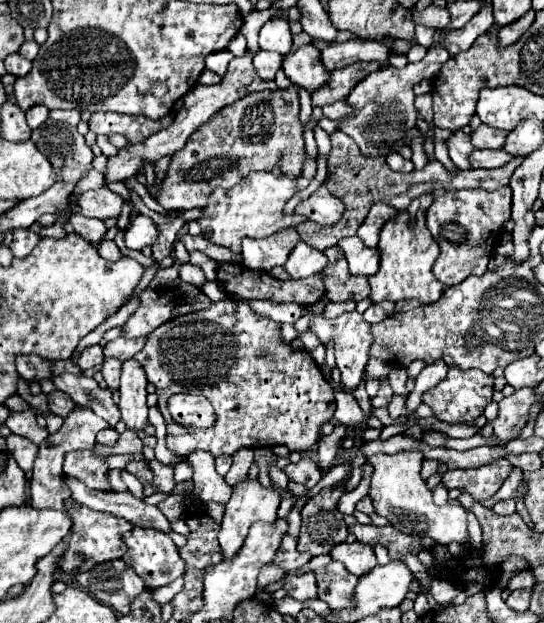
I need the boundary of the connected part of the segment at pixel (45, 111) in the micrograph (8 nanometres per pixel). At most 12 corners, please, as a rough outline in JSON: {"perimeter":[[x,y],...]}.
{"perimeter":[[33,106],[27,114],[29,126],[39,128],[47,116],[49,108]]}

